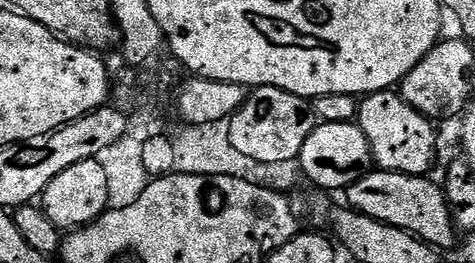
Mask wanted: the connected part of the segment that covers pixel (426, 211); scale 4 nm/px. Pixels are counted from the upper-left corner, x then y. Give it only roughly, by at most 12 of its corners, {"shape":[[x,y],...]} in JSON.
{"shape":[[376,168],[347,205],[434,247],[452,246],[443,189]]}

